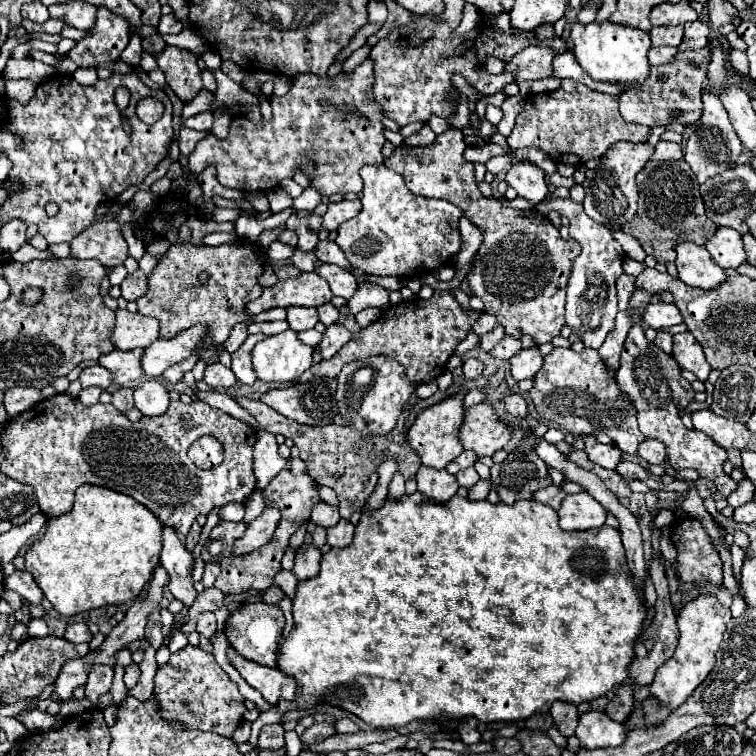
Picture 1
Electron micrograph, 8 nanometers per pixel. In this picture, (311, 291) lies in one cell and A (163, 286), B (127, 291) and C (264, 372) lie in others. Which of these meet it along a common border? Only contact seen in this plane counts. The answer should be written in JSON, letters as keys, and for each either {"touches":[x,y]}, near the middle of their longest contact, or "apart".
{"A":{"touches":[251,300]},"B":"apart","C":"apart"}

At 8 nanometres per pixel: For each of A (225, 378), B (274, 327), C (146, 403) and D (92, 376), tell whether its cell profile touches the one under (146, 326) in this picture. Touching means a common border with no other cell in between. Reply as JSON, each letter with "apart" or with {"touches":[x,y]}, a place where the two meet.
{"A":"apart","B":"apart","C":"apart","D":"apart"}

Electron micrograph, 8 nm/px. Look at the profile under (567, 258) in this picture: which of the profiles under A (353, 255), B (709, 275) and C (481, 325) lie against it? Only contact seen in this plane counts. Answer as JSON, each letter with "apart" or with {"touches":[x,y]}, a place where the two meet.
{"A":{"touches":[421,194]},"B":"apart","C":{"touches":[492,314]}}

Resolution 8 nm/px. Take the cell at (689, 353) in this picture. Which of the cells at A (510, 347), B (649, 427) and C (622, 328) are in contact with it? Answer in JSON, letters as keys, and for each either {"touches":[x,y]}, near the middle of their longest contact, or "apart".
{"A":"apart","B":{"touches":[676,361]},"C":"apart"}

